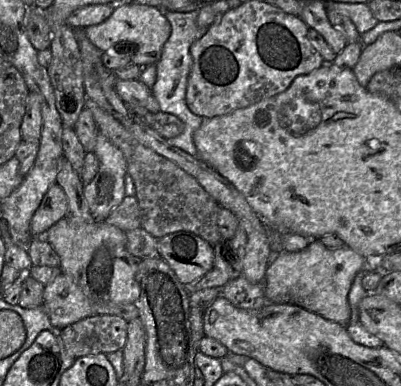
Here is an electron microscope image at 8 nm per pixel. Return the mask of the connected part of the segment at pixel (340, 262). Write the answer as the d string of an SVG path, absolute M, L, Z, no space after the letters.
M311 240L305 249L282 252L268 265L264 278L265 298L268 303L300 306L346 327L351 317L348 294L356 275L362 271L371 271L367 262L366 258L345 245L339 249L330 249L319 240Z

